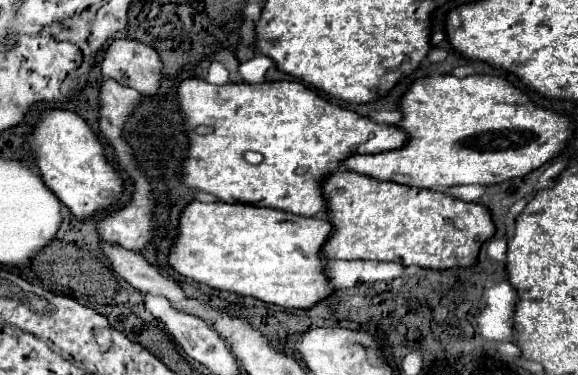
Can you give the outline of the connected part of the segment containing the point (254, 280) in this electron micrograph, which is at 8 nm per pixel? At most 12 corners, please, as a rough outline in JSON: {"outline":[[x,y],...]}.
{"outline":[[188,202],[168,266],[284,308],[332,292],[324,218]]}

